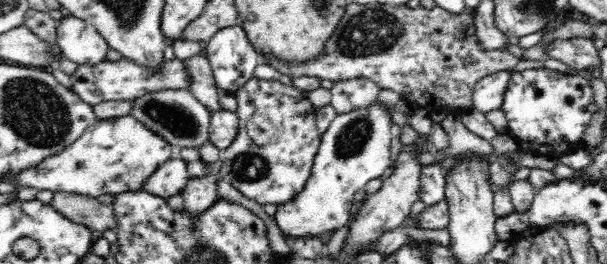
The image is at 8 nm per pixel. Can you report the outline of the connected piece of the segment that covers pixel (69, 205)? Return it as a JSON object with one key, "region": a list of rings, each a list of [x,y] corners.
{"region":[[[54,192],[50,205],[65,218],[90,228],[96,235],[107,229],[120,231],[112,205],[102,204],[97,197]]]}

